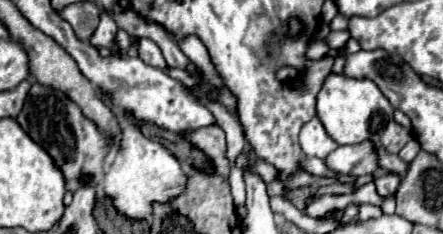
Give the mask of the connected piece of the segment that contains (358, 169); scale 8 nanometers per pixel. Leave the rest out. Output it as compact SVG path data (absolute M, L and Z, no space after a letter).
M354 144L354 146L338 146L324 160L328 170L336 174L362 176L372 174L378 168L376 156L372 156L372 144Z

